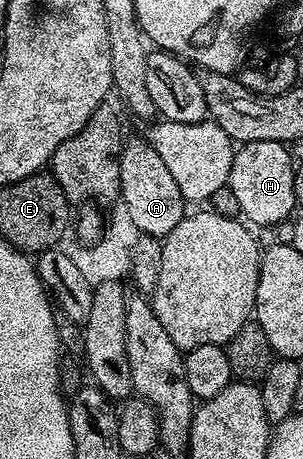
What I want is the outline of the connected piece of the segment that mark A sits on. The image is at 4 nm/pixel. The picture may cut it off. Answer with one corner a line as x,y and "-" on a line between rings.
128,136
123,142
119,156
121,179
119,180
119,197
125,202
134,226
145,236
165,238
185,215
185,202
173,175
165,167
161,155
157,155
150,140

